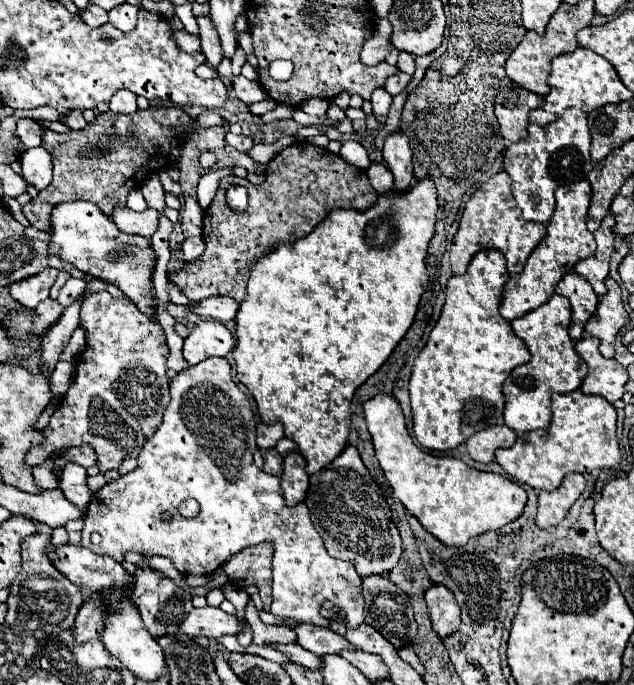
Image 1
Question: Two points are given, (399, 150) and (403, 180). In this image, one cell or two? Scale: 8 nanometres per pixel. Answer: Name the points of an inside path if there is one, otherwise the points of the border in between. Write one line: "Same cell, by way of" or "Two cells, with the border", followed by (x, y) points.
Same cell, by way of (406, 161), (400, 170)

